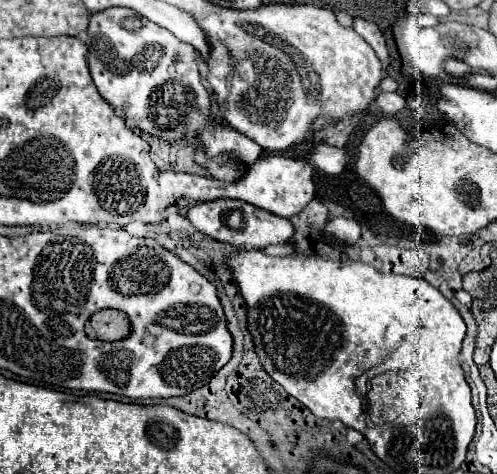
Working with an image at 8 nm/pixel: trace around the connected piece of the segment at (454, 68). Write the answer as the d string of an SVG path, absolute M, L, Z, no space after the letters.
M449 58L449 60L444 61L444 70L447 70L447 74L450 76L463 76L469 72L467 64L465 62L459 62L455 58Z

